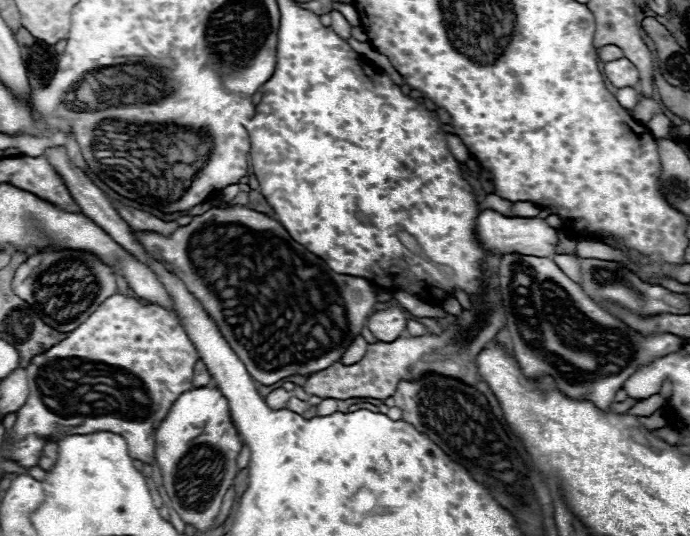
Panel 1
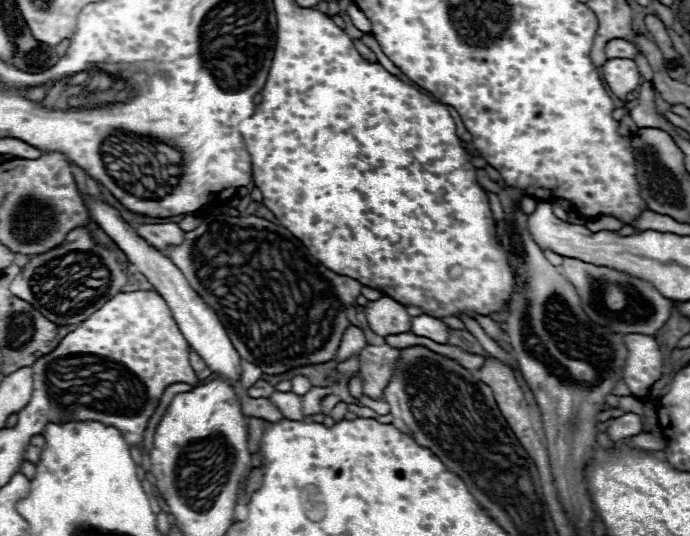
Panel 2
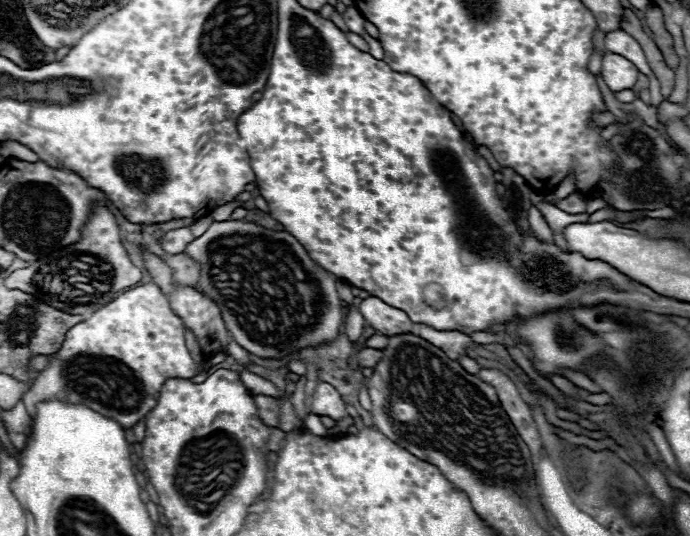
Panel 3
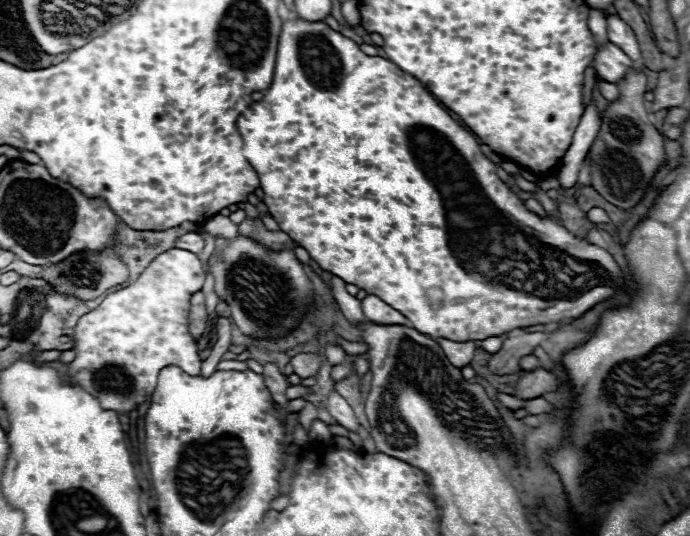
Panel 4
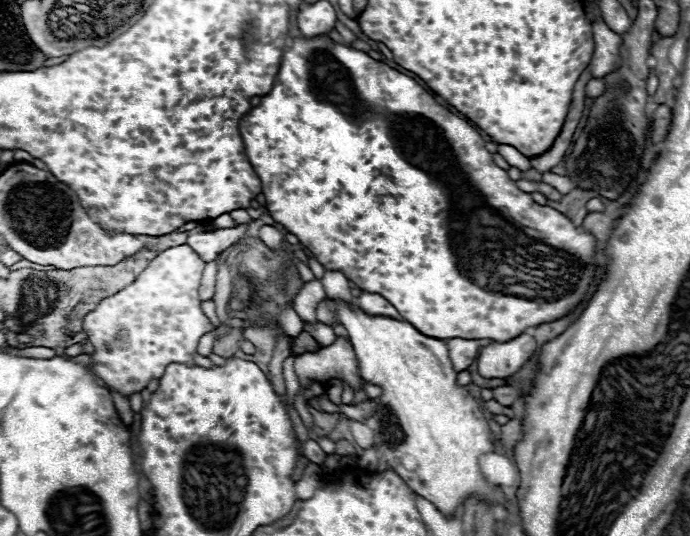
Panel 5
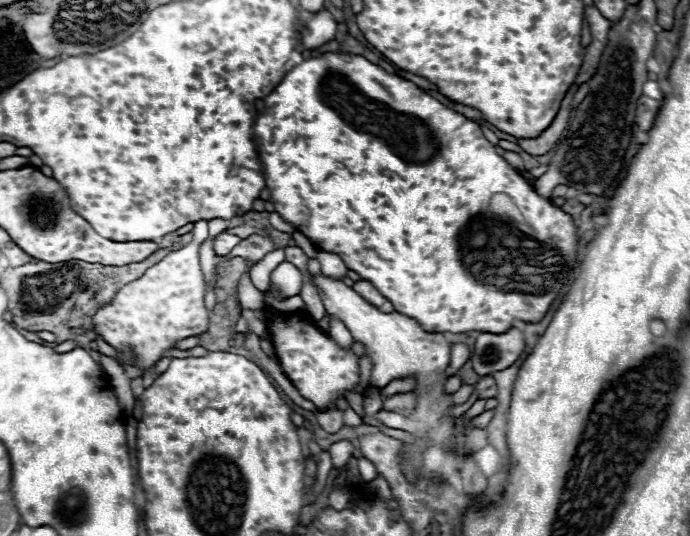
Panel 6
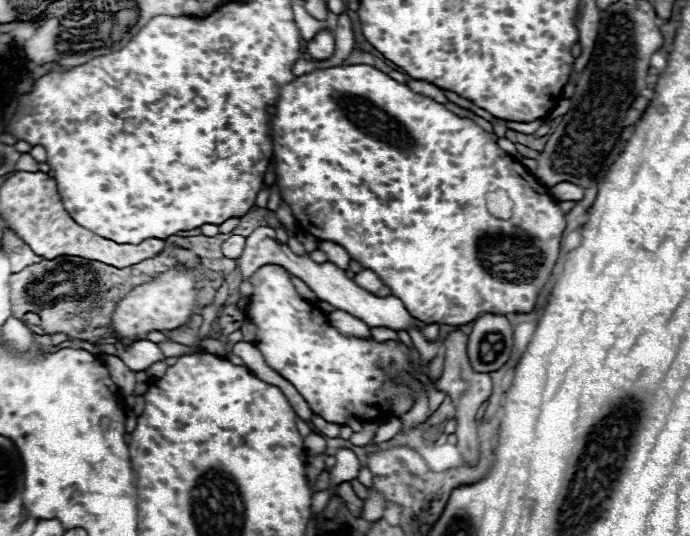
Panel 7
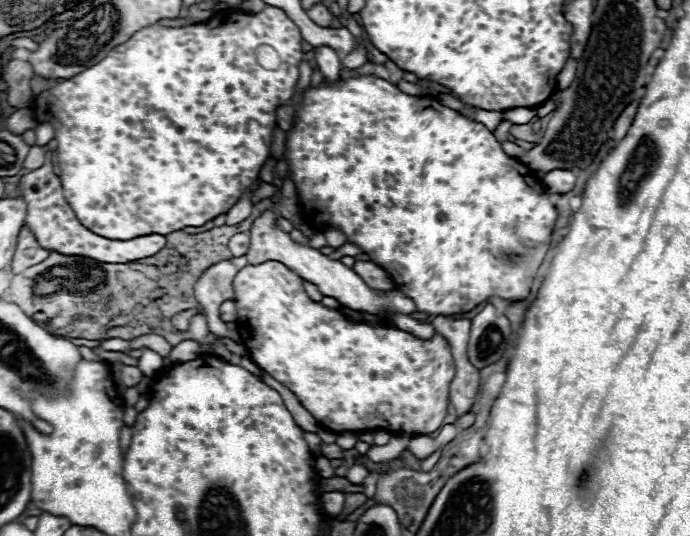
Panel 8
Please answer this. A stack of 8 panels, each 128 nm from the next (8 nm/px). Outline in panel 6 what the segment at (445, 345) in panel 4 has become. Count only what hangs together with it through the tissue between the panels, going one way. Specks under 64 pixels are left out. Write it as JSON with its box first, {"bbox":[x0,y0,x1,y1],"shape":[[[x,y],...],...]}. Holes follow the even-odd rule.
{"bbox":[448,342,470,376],"shape":[[[456,342],[456,344],[452,344],[452,362],[450,362],[450,366],[448,366],[448,374],[450,376],[454,376],[468,360],[470,360],[470,348],[466,346],[466,344],[462,344],[462,342]]]}

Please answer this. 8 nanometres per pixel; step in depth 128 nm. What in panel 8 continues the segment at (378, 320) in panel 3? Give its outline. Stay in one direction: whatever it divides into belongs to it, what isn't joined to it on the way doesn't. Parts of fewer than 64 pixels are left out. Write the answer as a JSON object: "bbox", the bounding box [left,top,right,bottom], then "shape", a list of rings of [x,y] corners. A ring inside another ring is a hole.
{"bbox":[354,262,394,292],"shape":[[[356,262],[354,272],[356,272],[370,288],[374,288],[374,290],[390,292],[390,290],[394,288],[394,284],[392,284],[392,280],[388,278],[388,274],[386,274],[380,266],[376,266],[376,264],[372,264],[372,262]]]}

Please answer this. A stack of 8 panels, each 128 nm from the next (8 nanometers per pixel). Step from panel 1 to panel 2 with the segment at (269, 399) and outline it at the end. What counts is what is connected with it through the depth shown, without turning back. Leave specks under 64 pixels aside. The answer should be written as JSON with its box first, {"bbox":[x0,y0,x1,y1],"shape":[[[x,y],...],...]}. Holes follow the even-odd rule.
{"bbox":[270,390,304,420],"shape":[[[274,390],[270,394],[270,402],[284,414],[284,418],[290,418],[290,420],[302,420],[304,418],[300,396],[296,396],[292,392],[278,392],[278,390]]]}

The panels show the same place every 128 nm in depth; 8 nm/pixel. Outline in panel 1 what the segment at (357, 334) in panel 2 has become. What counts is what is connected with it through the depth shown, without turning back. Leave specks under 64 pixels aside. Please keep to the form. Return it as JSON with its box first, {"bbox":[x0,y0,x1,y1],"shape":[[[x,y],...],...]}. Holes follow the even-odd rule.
{"bbox":[342,336,368,364],"shape":[[[358,336],[358,338],[354,338],[354,342],[350,344],[350,348],[344,352],[344,356],[342,356],[342,364],[356,364],[358,360],[362,360],[364,358],[364,354],[366,354],[366,348],[368,348],[368,342],[362,338],[362,336]]]}

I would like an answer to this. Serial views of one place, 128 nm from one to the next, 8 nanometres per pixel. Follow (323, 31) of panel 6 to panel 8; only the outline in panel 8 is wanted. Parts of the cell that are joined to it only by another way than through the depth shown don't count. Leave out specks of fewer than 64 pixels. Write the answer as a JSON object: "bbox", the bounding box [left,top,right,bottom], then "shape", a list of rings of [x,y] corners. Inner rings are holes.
{"bbox":[314,46,340,82],"shape":[[[318,46],[314,48],[314,52],[316,52],[318,68],[324,74],[324,80],[336,82],[340,78],[340,60],[336,50],[332,50],[330,46]]]}

